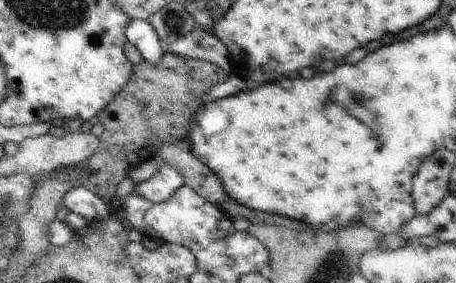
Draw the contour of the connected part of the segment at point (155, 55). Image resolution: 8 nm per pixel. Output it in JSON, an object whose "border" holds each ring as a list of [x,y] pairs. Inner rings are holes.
{"border":[[[131,19],[125,28],[125,37],[138,47],[144,61],[159,63],[165,53],[165,45],[158,38],[154,27],[145,20]]]}

